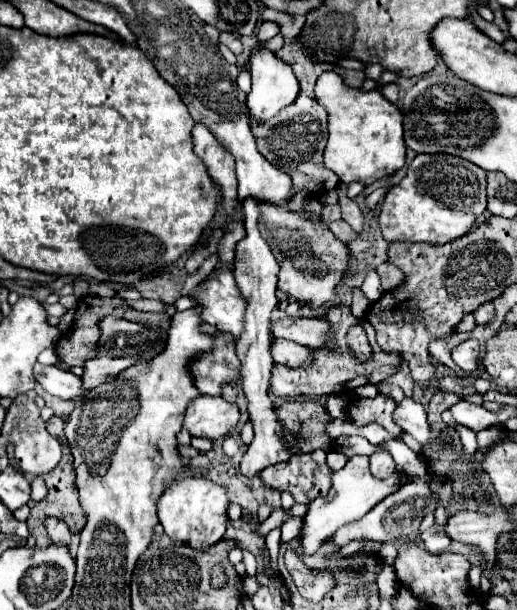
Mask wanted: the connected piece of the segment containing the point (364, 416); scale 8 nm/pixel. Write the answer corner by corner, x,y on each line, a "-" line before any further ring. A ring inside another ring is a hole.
378,394
374,400
370,400
370,398
354,400
346,408
346,412
348,412
348,420
356,426
366,426
370,422
376,422
382,428
386,428
390,434
398,436
400,428
392,420
394,408
396,408
396,402
392,398
388,398
384,394

